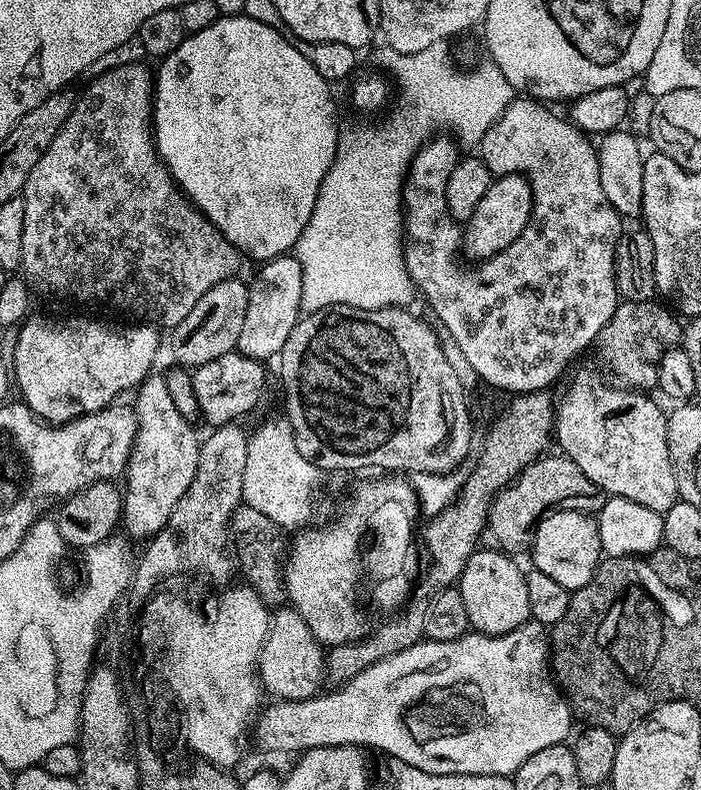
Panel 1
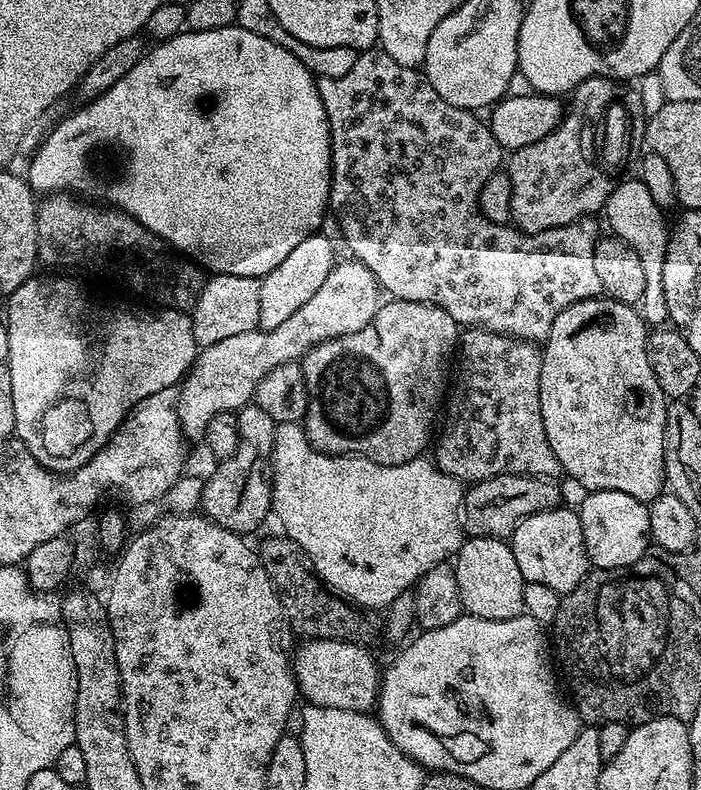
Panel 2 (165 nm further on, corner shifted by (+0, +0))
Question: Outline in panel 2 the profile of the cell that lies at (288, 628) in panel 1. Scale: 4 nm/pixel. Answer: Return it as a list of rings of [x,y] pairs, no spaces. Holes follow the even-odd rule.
[[[305,639],[301,644],[304,645],[291,653],[290,663],[299,695],[307,703],[367,714],[377,707],[382,672],[376,669],[376,660],[363,643]]]

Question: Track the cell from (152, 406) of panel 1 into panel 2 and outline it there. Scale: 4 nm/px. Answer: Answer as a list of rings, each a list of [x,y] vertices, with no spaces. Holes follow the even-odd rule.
[[[341,259],[332,267],[322,287],[305,302],[302,310],[294,310],[282,326],[234,334],[234,338],[222,338],[222,342],[199,349],[176,394],[176,413],[185,441],[203,441],[206,426],[214,414],[235,413],[249,403],[256,395],[258,382],[262,382],[270,370],[299,361],[316,344],[354,334],[369,324],[378,307],[376,279],[359,260],[347,259]]]

